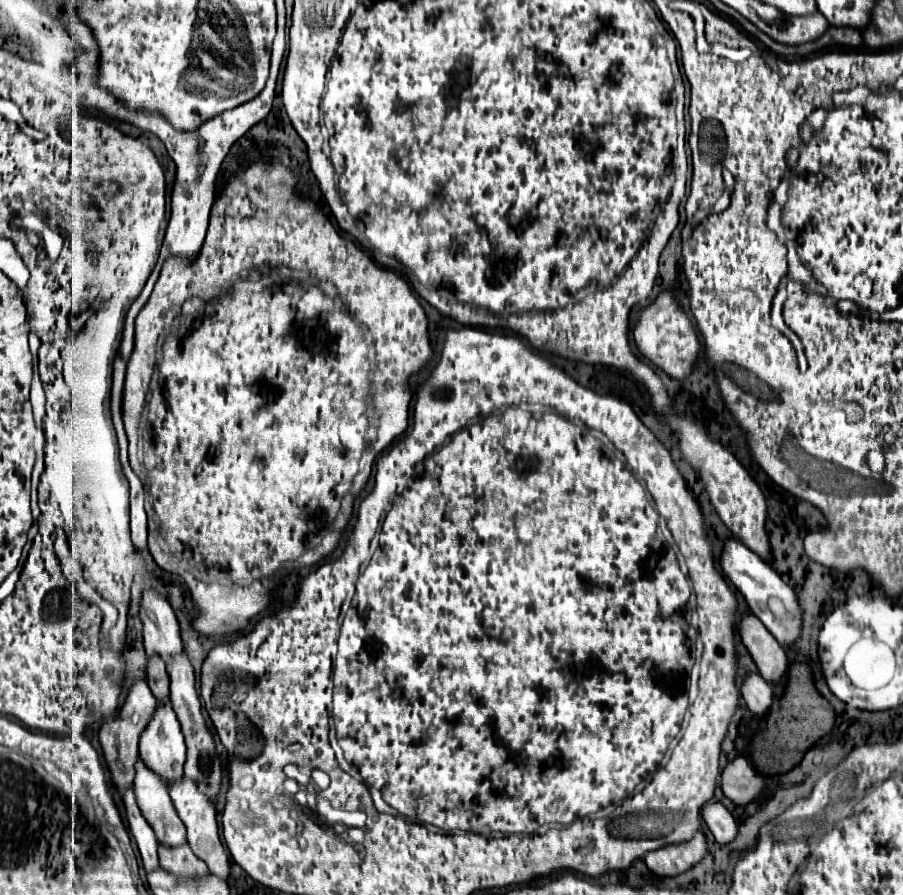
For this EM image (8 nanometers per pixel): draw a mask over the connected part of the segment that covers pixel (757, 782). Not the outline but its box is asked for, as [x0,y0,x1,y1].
[721,757,765,805]

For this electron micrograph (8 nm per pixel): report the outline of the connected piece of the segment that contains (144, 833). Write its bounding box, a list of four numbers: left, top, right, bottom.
[123,789,159,871]

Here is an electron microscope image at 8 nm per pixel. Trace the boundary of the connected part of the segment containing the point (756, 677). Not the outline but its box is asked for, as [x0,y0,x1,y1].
[741,673,773,717]

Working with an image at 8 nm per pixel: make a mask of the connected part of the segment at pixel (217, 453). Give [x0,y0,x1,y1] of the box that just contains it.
[121,159,433,641]

